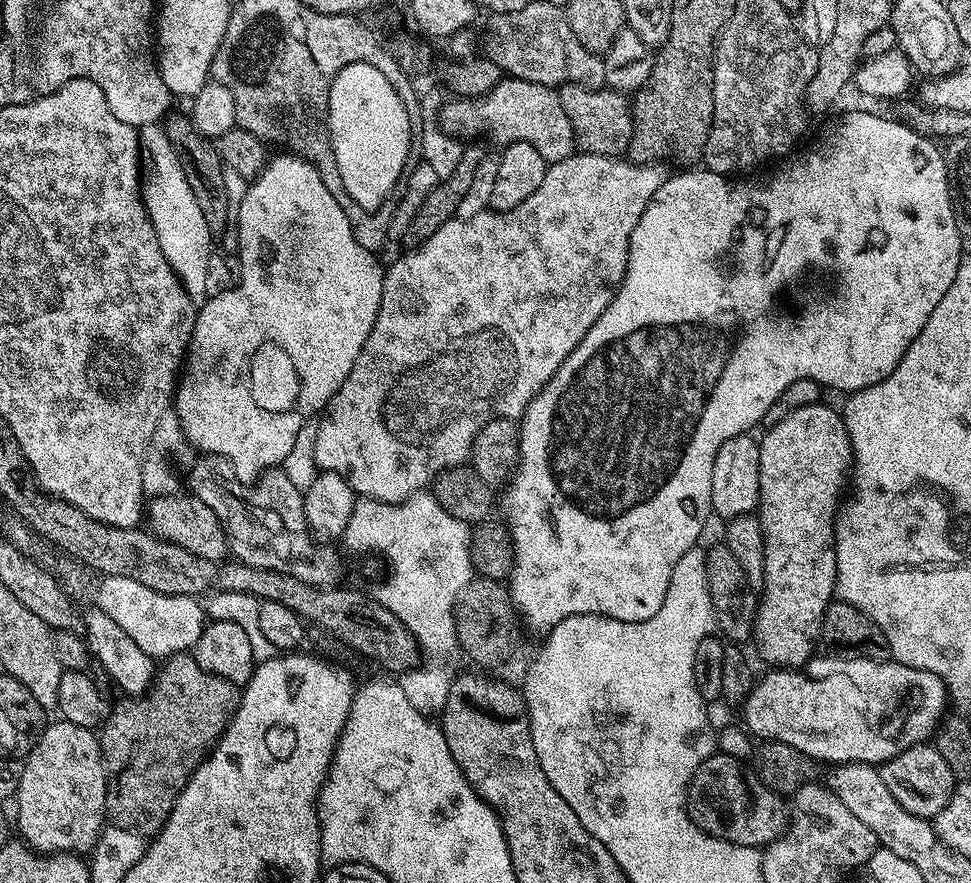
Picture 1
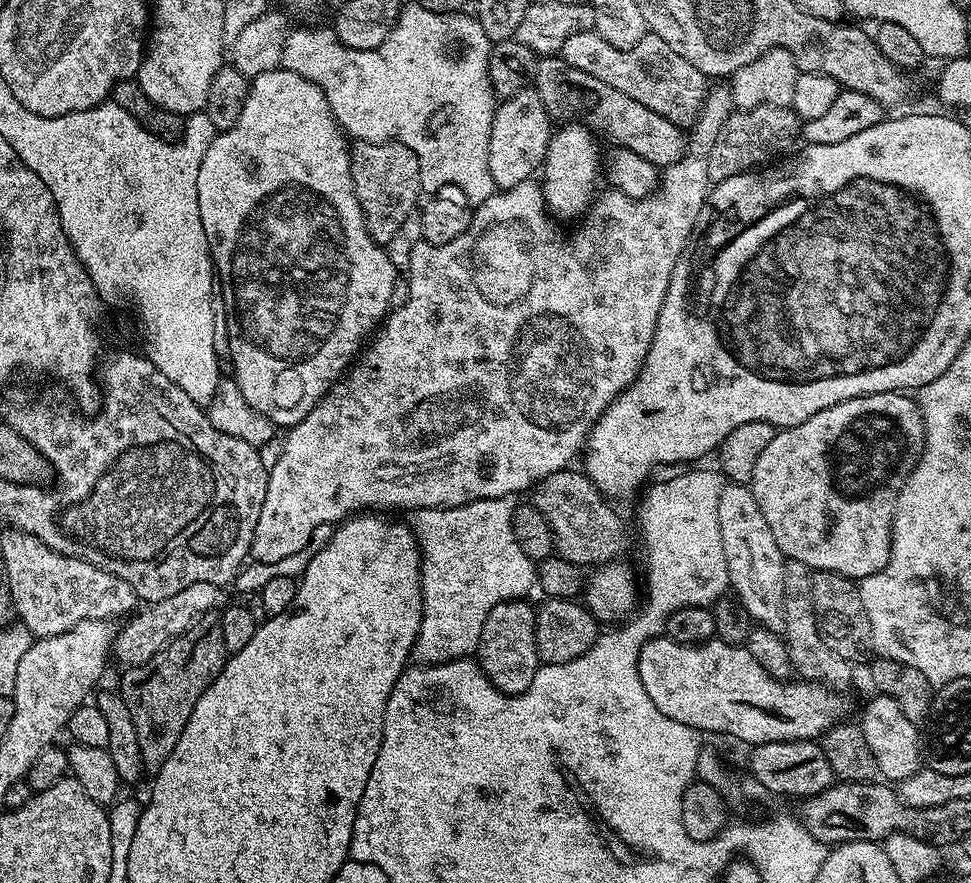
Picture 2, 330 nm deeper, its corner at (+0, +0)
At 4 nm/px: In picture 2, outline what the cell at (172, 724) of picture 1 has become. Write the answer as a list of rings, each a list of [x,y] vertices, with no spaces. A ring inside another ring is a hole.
[[[205,612],[195,626],[174,638],[150,662],[134,664],[123,669],[118,691],[121,698],[130,706],[130,718],[134,718],[134,727],[138,730],[138,746],[142,746],[144,767],[158,770],[170,758],[198,698],[218,678],[218,674],[228,661],[230,653],[222,642],[222,626],[216,612]]]

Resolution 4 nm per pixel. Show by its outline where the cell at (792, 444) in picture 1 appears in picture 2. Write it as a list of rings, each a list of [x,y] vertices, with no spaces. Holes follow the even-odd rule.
[[[875,392],[869,396],[855,396],[838,402],[826,410],[818,410],[818,414],[806,418],[806,422],[798,426],[777,431],[774,442],[770,442],[770,446],[766,446],[765,452],[758,457],[750,487],[758,502],[758,510],[762,510],[762,515],[766,517],[766,523],[770,526],[770,534],[774,534],[774,542],[778,542],[780,552],[785,558],[802,562],[807,568],[817,572],[837,572],[853,578],[878,574],[878,570],[886,566],[890,558],[892,519],[898,502],[898,494],[906,478],[920,461],[920,455],[924,452],[924,419],[920,413],[919,403],[913,397],[911,400],[908,396],[911,395],[904,392]]]

